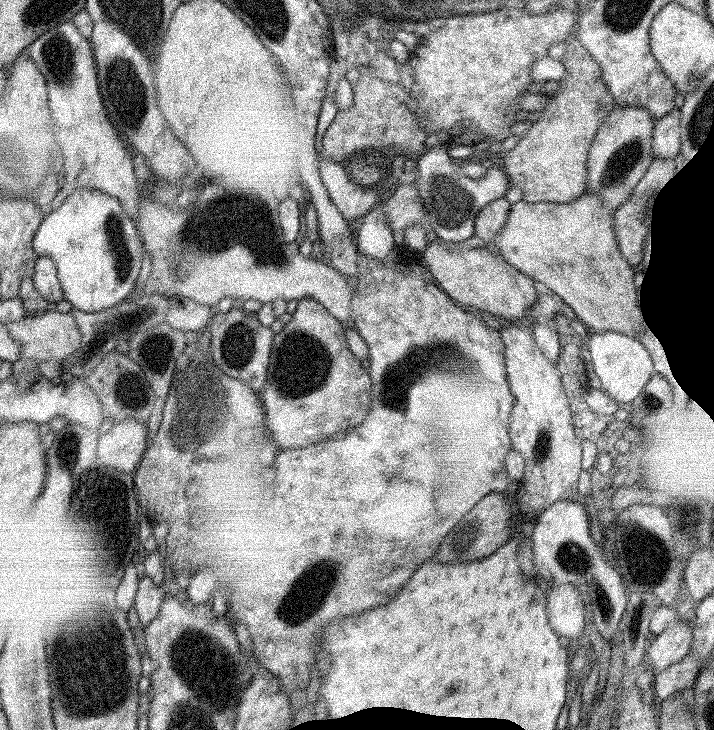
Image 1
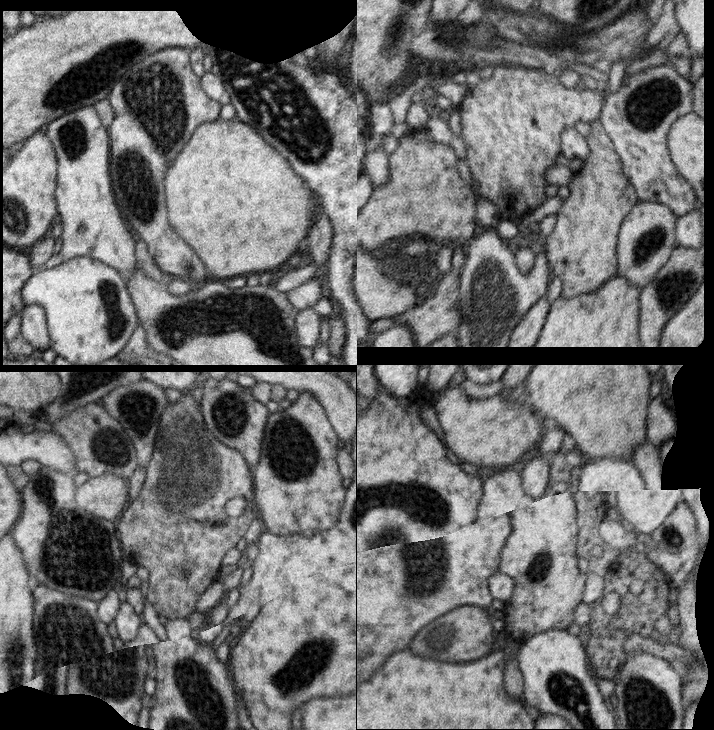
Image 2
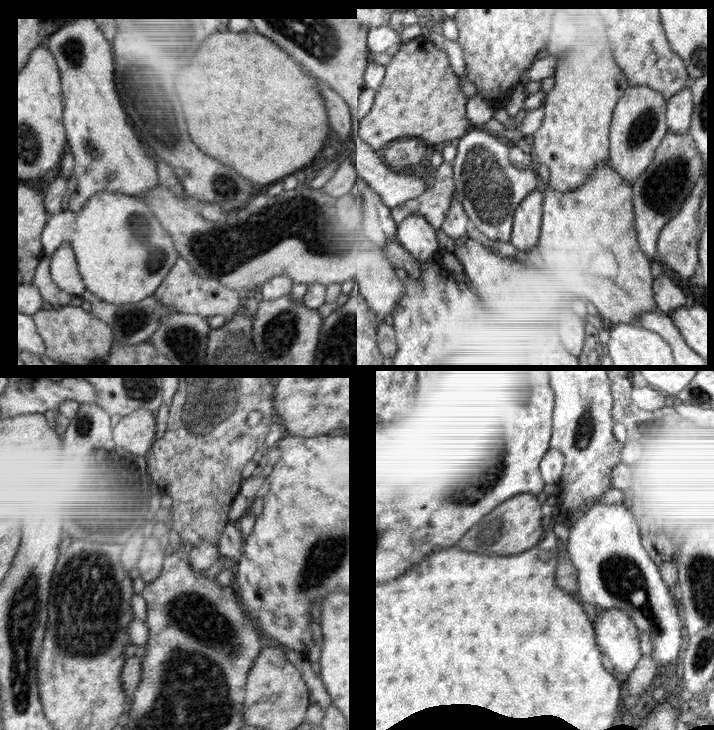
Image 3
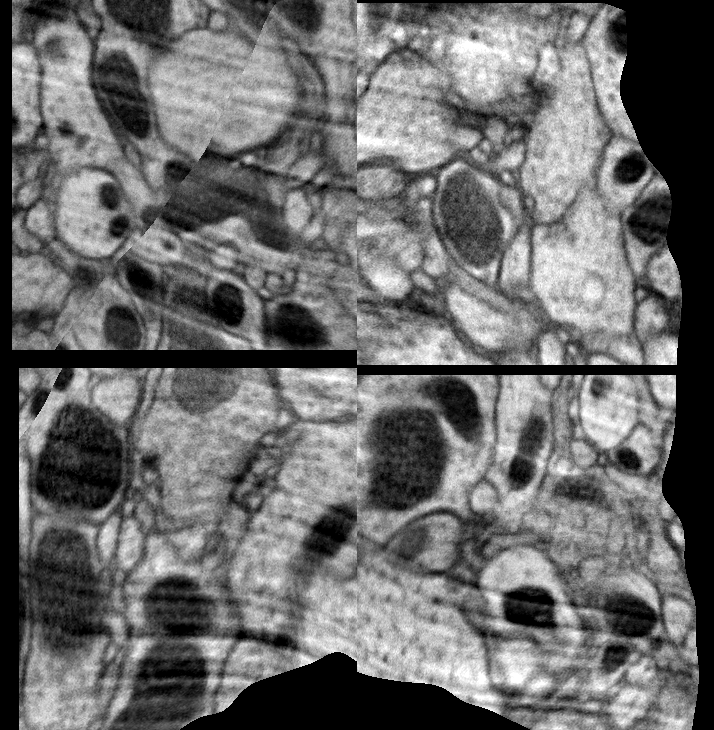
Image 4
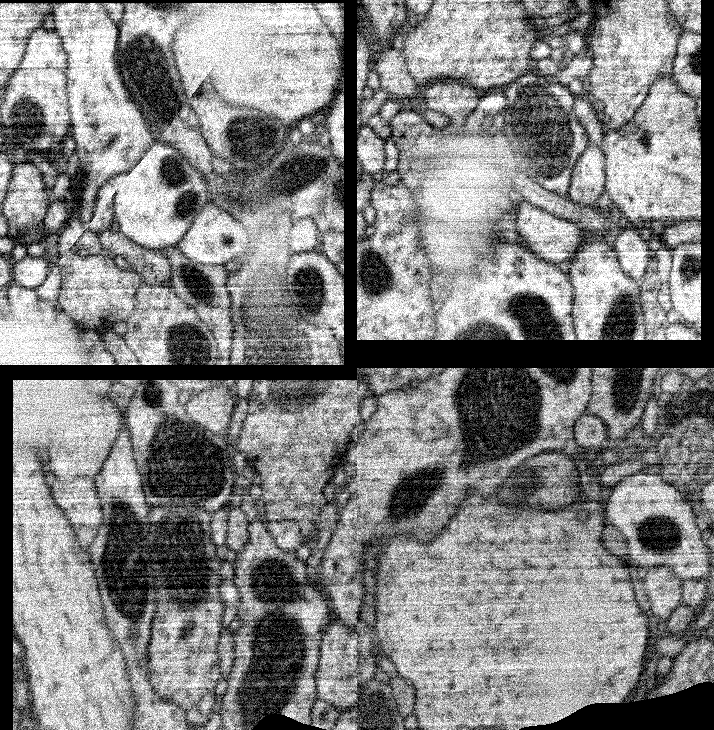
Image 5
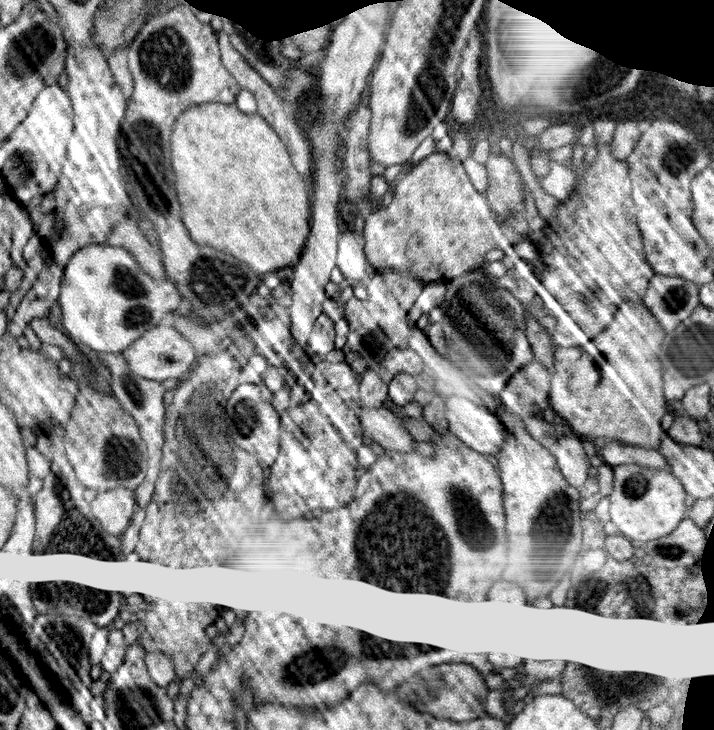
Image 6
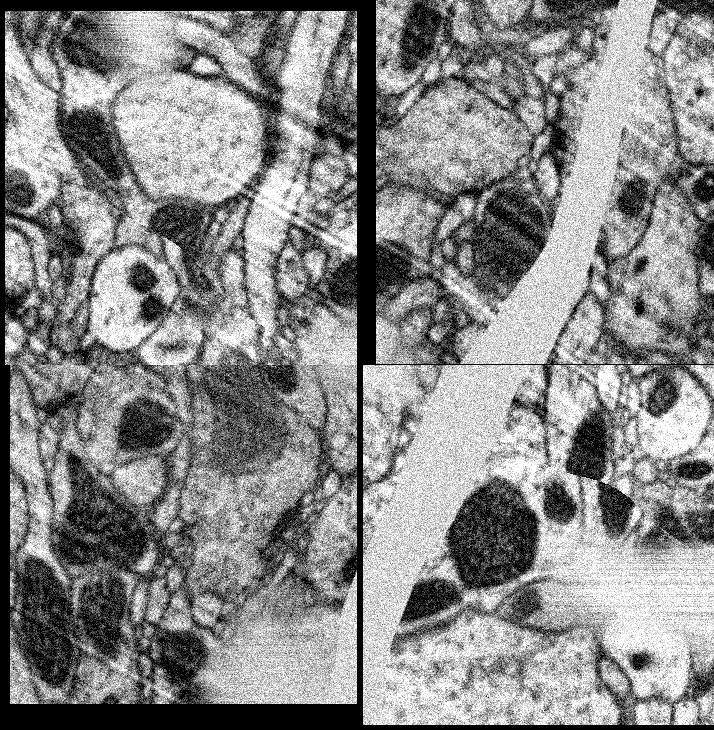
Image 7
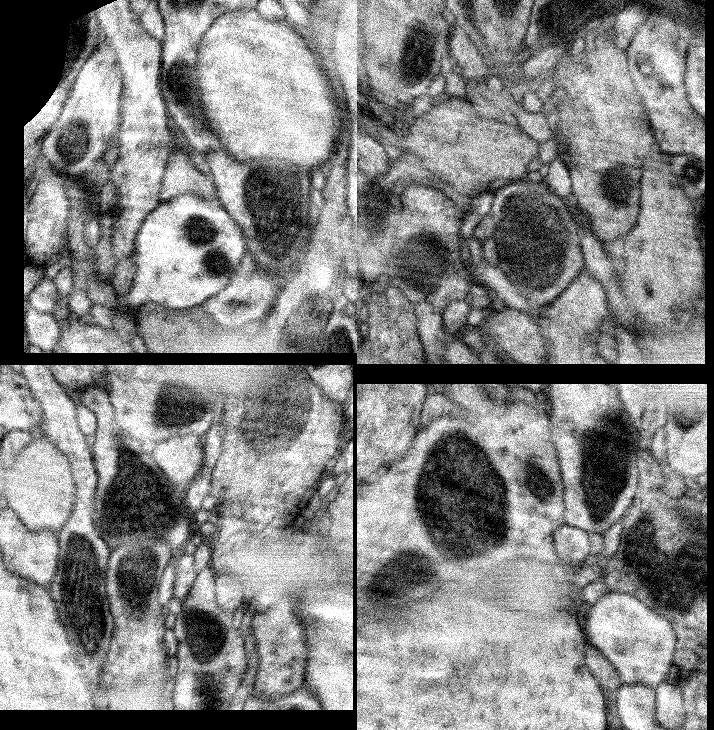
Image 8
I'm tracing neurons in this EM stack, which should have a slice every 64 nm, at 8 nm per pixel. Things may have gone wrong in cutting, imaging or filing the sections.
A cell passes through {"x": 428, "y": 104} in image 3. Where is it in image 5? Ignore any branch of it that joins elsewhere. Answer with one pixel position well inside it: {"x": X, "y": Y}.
{"x": 477, "y": 30}

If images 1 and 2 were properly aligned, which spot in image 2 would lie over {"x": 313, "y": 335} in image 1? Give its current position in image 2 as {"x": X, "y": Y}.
{"x": 308, "y": 431}

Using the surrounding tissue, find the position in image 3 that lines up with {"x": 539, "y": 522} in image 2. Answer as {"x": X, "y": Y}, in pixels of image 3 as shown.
{"x": 575, "y": 390}

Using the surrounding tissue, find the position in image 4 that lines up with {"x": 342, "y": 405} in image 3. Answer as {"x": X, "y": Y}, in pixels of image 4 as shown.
{"x": 345, "y": 397}

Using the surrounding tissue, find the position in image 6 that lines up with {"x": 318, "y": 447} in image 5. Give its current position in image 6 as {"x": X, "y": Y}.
{"x": 205, "y": 555}

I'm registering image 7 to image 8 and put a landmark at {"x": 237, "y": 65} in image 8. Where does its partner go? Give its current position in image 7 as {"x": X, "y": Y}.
{"x": 160, "y": 123}

